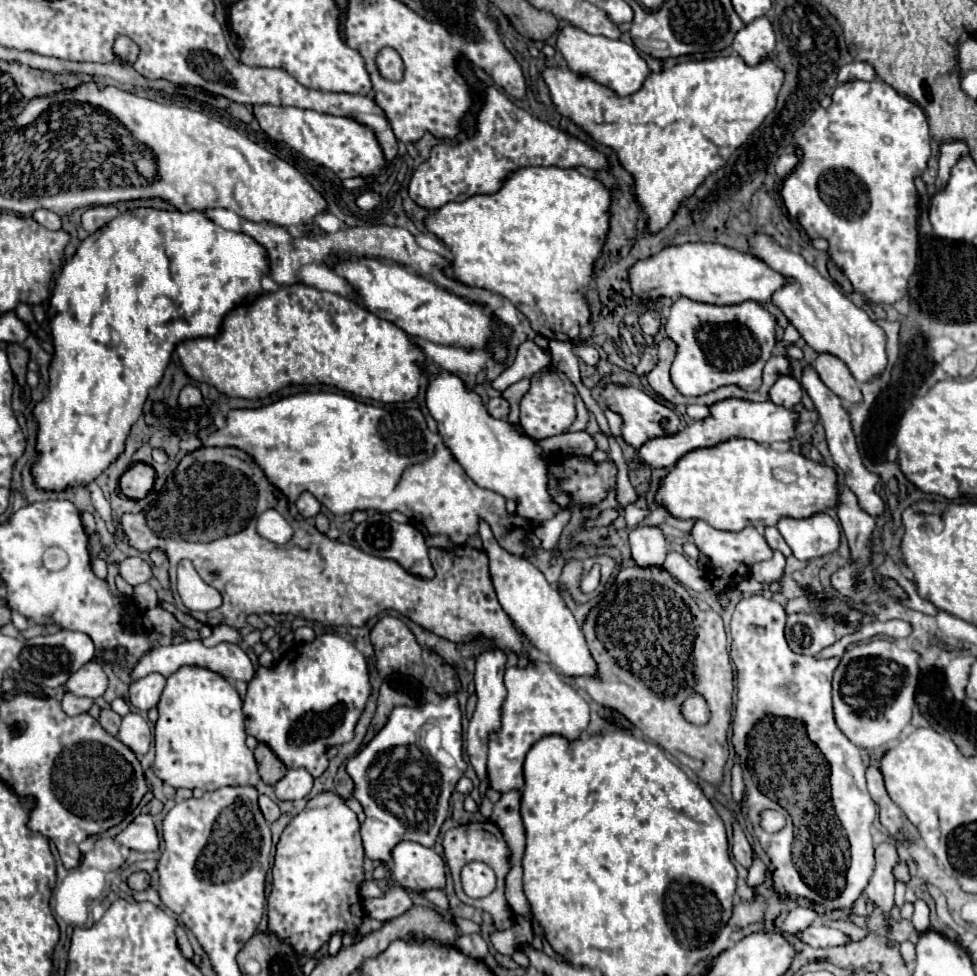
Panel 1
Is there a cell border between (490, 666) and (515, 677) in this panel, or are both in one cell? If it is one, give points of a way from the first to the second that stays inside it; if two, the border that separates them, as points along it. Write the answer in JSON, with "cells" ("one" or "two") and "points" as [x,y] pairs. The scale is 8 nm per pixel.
{"cells":"two","points":[[488,752],[489,737],[493,736],[493,733],[498,733],[501,728],[501,709],[507,696],[507,690],[504,686],[506,667]]}

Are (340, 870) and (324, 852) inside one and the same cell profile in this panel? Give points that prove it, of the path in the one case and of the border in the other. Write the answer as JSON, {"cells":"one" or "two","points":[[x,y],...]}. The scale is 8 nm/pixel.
{"cells":"one","points":[[333,861]]}

